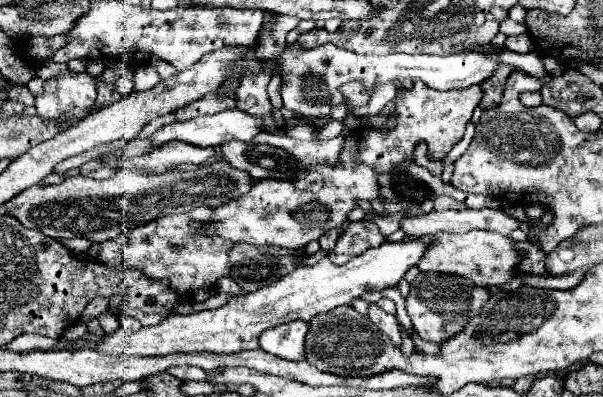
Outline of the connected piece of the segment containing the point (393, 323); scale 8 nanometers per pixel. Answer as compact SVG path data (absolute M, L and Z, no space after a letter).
M369 304L369 318L371 318L371 322L373 322L385 336L391 338L391 342L395 342L397 346L401 346L403 338L401 338L399 324L397 324L397 320L395 320L393 314L383 312L383 310L381 310L379 306L375 306L375 304Z

